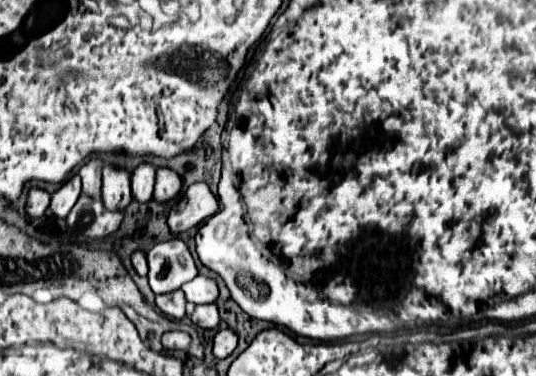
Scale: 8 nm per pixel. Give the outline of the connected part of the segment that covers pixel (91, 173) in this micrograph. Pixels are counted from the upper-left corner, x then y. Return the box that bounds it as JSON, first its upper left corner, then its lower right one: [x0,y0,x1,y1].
[79,160,101,198]

